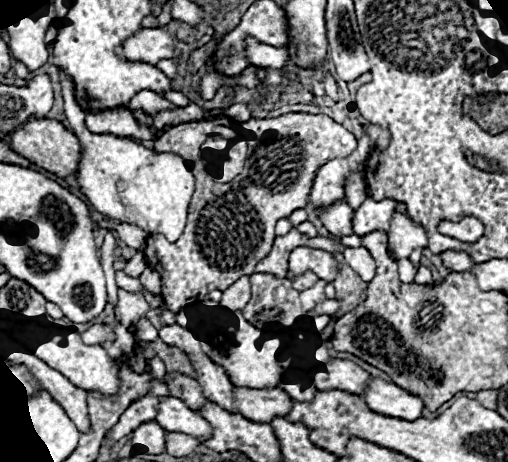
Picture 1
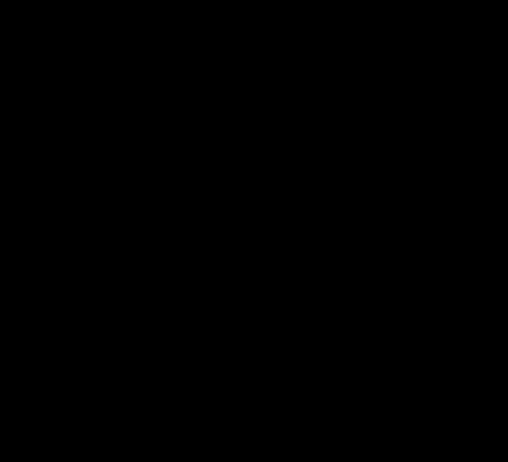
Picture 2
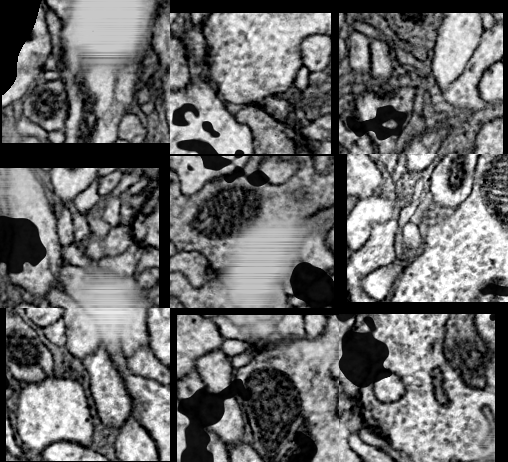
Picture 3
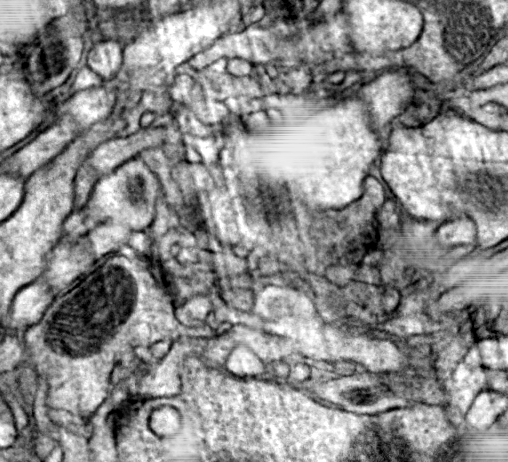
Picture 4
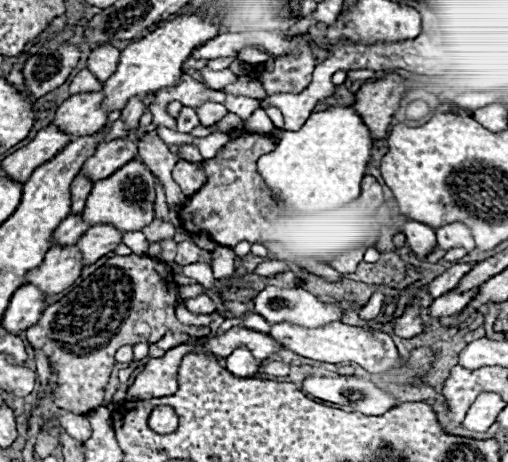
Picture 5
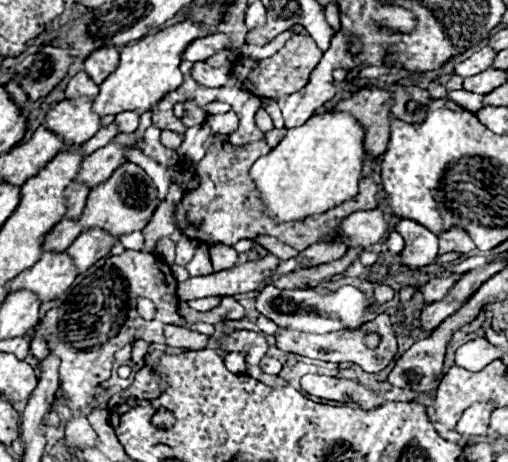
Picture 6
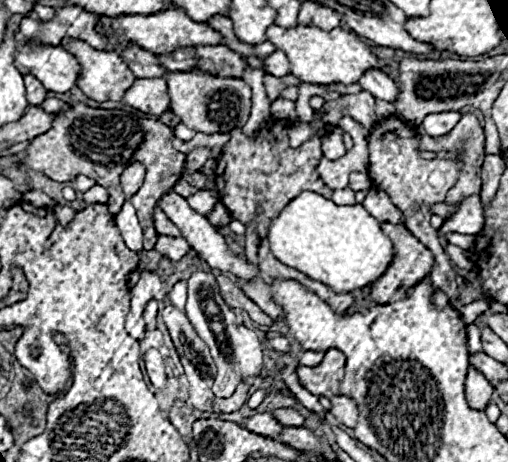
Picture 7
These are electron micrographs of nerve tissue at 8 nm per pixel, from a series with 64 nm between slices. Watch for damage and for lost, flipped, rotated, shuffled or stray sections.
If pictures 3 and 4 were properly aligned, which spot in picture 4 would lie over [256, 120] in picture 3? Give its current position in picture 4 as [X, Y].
[373, 197]

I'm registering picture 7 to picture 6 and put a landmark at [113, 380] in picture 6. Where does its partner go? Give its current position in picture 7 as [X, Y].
[54, 187]

